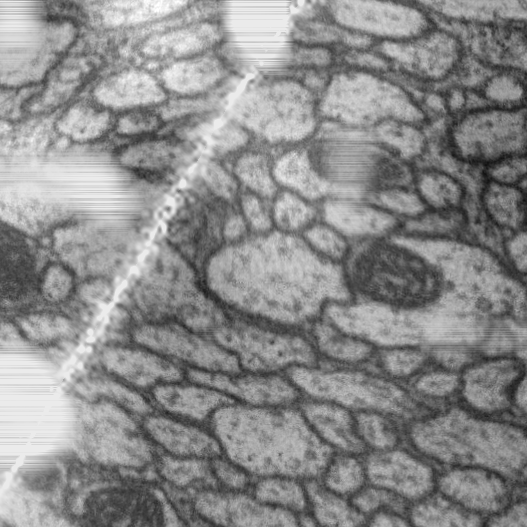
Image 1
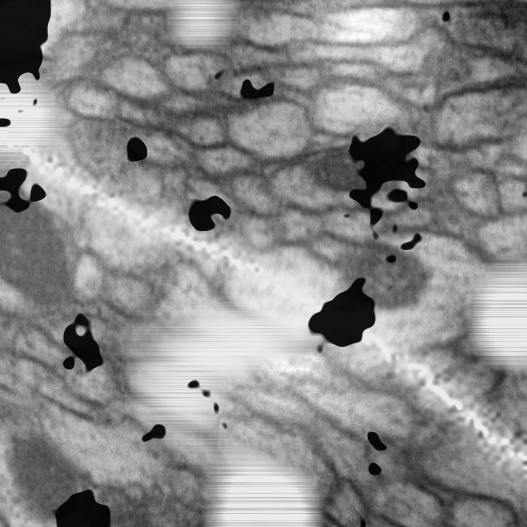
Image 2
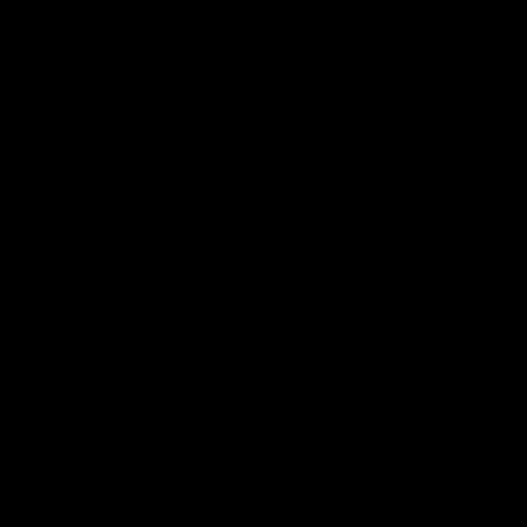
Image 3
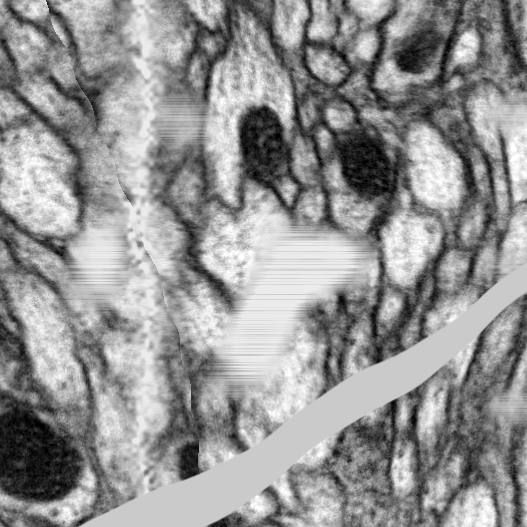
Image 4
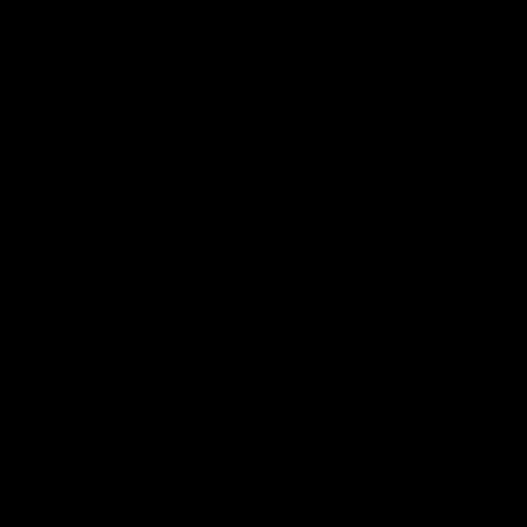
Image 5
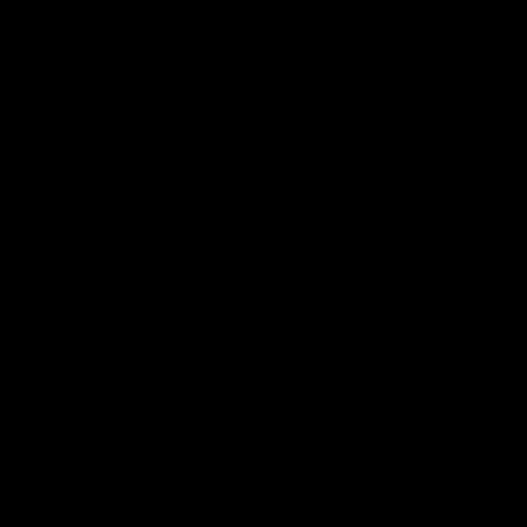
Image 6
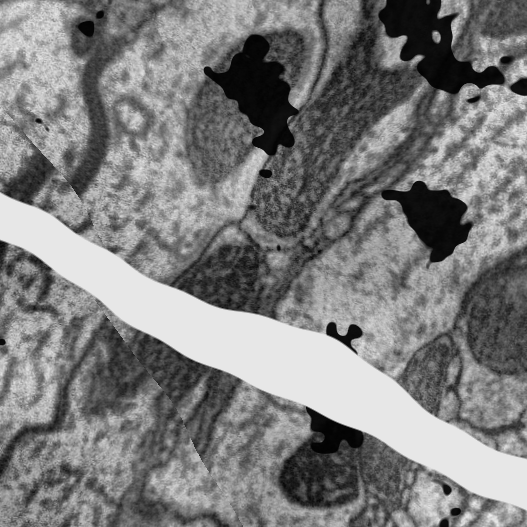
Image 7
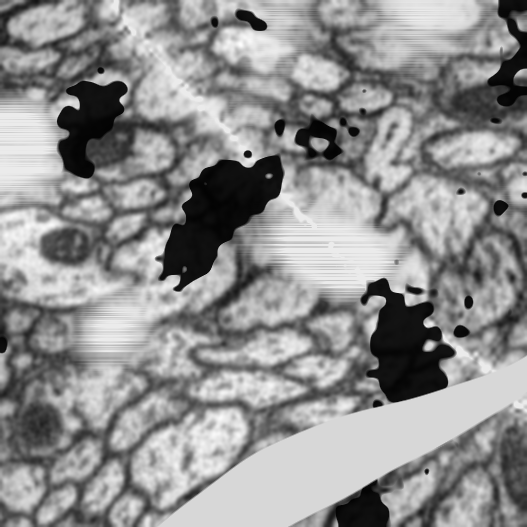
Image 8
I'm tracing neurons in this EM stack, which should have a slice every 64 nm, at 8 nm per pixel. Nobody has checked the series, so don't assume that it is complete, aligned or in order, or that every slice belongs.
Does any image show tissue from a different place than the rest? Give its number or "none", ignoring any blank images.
7

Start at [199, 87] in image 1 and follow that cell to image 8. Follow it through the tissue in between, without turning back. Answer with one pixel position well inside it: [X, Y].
[253, 50]

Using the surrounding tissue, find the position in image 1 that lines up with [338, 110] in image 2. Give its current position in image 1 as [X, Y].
[358, 101]

